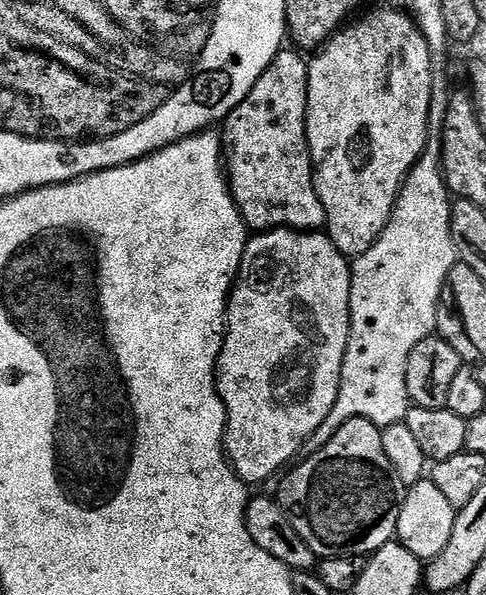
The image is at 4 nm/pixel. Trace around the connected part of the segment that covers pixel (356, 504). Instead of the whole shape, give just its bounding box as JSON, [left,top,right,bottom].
[276,414,408,560]

